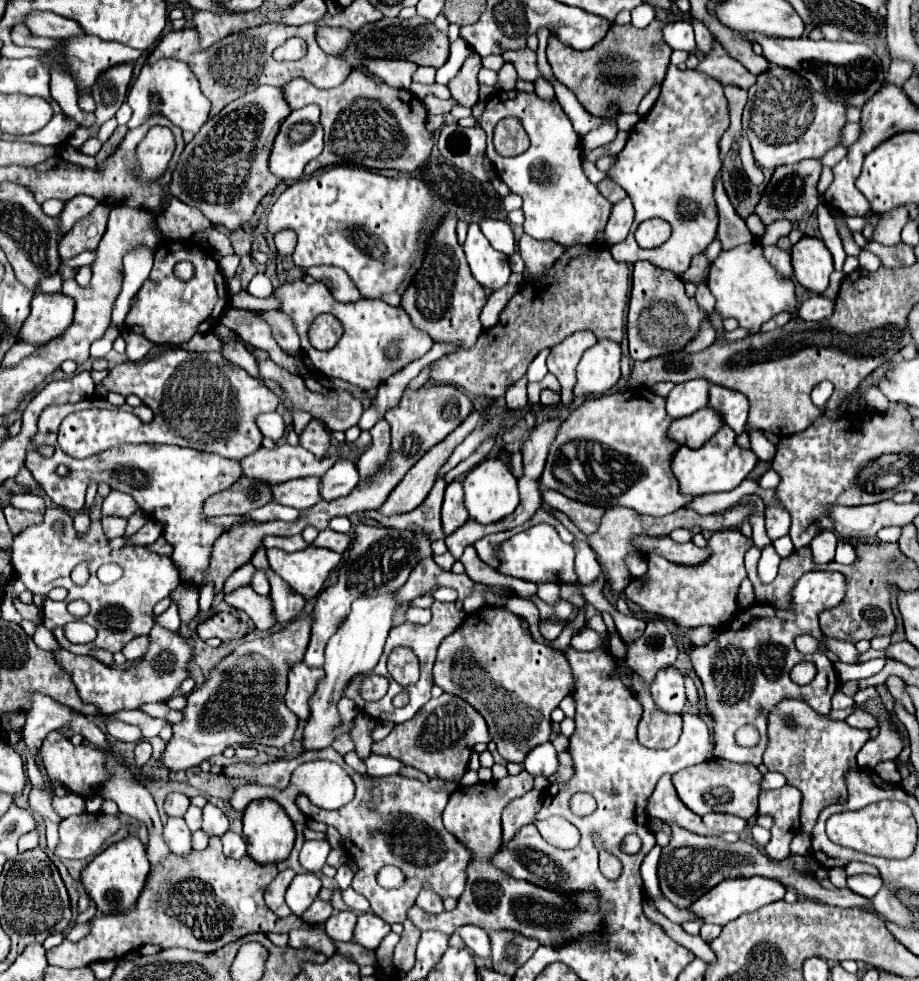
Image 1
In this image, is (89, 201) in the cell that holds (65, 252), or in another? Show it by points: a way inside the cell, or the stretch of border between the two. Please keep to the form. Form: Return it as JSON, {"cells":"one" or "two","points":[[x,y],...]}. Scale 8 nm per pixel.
{"cells":"two","points":[[62,235],[71,230],[81,218],[89,216],[100,203]]}

